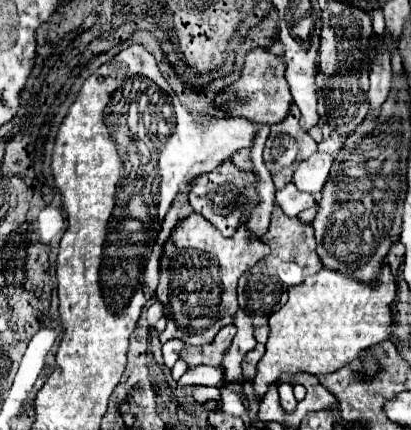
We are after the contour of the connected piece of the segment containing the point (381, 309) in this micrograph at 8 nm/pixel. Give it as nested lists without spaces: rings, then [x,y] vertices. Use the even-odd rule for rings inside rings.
[[[383,263],[379,277],[371,283],[357,281],[353,277],[347,277],[345,273],[339,273],[329,267],[321,267],[319,273],[307,277],[301,285],[291,287],[289,291],[289,301],[269,317],[269,341],[267,341],[267,351],[261,357],[257,365],[257,375],[253,379],[255,393],[257,397],[263,397],[267,391],[269,383],[279,381],[279,375],[283,371],[307,371],[313,375],[323,375],[323,373],[333,373],[339,367],[351,363],[353,359],[359,357],[365,347],[371,347],[381,341],[391,341],[391,333],[387,331],[387,323],[391,323],[391,305],[395,299],[395,275],[391,273],[389,265]]]

